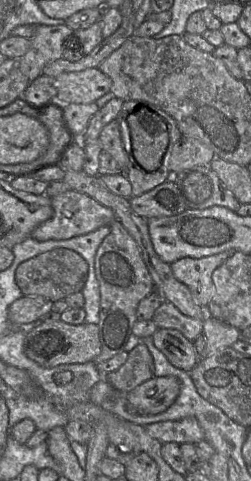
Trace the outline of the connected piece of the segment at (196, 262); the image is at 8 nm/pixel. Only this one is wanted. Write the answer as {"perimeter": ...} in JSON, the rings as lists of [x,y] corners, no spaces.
{"perimeter":[[[234,251],[202,258],[180,258],[170,264],[173,275],[191,291],[196,302],[206,309],[215,294],[212,274]]]}

